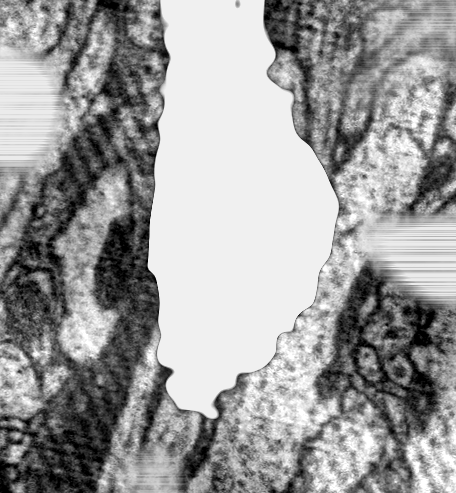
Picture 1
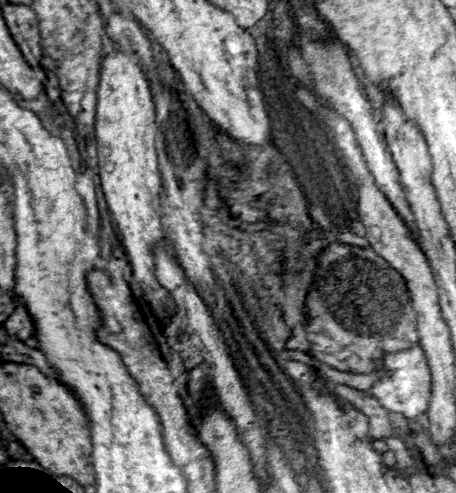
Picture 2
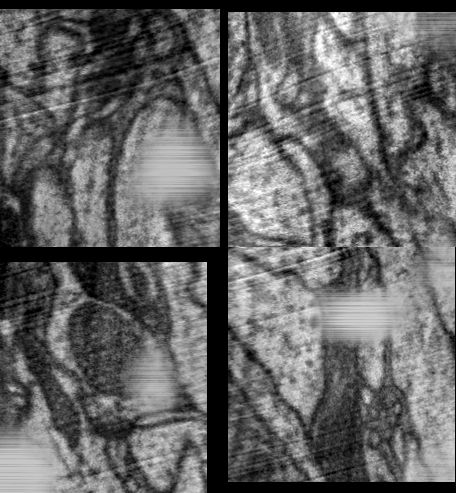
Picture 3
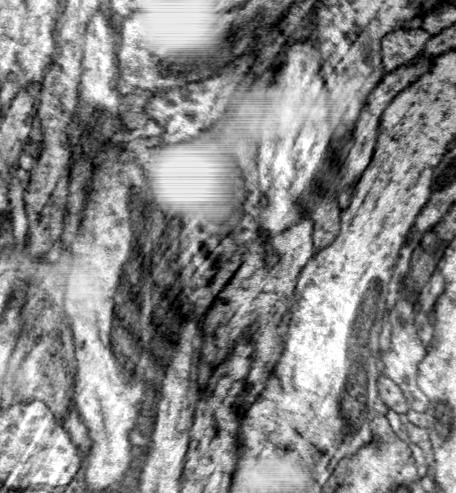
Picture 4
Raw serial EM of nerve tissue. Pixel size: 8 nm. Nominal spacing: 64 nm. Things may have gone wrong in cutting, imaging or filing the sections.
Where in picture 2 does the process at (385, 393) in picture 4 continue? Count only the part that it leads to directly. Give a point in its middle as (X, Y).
(20, 326)

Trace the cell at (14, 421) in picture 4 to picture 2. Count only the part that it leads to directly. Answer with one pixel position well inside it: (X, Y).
(406, 388)

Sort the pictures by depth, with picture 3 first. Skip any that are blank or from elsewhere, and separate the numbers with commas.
3, 2, 1, 4

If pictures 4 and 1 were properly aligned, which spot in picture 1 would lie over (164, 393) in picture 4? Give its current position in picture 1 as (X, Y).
(141, 345)

